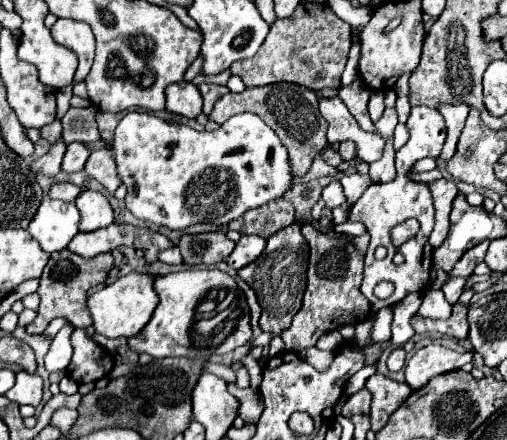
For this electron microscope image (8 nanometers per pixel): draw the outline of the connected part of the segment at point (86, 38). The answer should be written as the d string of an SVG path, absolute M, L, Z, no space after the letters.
M58 19L50 31L56 43L72 49L78 55L80 65L74 75L74 83L84 81L86 75L90 73L92 57L94 57L94 35L92 35L90 25L80 23L80 21L76 23L72 19Z

